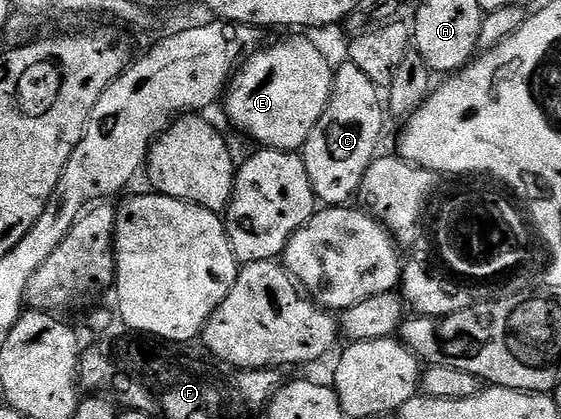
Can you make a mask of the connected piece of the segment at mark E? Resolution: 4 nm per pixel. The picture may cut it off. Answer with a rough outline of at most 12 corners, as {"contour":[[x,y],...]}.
{"contour":[[306,38],[255,49],[224,95],[259,147],[301,151],[334,70]]}

